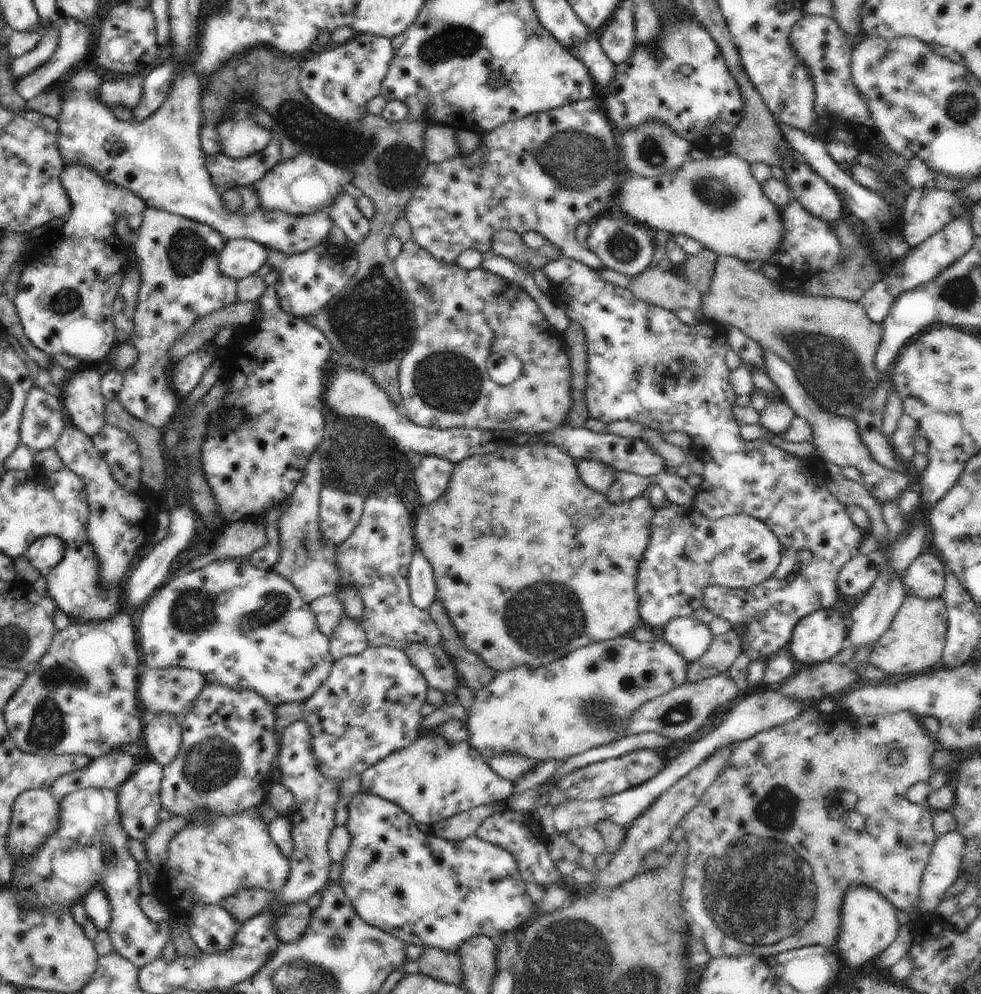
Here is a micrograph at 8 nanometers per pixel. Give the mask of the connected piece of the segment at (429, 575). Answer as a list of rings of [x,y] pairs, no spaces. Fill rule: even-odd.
[[[418,550],[413,552],[408,573],[410,600],[423,611],[428,611],[437,600],[437,584],[432,565]]]

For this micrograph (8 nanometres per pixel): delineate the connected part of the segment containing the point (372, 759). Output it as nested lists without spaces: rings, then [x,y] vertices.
[[[368,646],[362,654],[345,656],[335,661],[322,686],[309,699],[302,702],[302,719],[307,720],[309,724],[315,758],[320,762],[318,770],[327,777],[342,782],[343,778],[362,774],[391,752],[402,750],[426,732],[443,736],[451,743],[466,741],[469,732],[466,723],[462,721],[449,720],[440,728],[430,731],[421,728],[424,717],[420,715],[420,708],[425,703],[428,687],[424,675],[413,666],[408,655],[392,647]]]

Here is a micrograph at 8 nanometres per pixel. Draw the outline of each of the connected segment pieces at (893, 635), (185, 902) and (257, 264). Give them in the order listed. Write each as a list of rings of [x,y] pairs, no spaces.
[[[907,594],[890,628],[875,642],[868,662],[890,675],[931,672],[940,667],[948,625],[948,611],[942,598],[923,599]]]
[[[259,806],[232,816],[197,811],[191,817],[193,820],[169,842],[167,862],[160,871],[154,894],[169,908],[170,914],[188,917],[195,904],[220,905],[222,899],[240,889],[258,887],[277,894],[283,889],[289,877],[289,860],[270,838],[269,826],[261,819]]]
[[[229,239],[219,256],[219,269],[224,276],[241,281],[254,275],[266,264],[267,250],[250,239]]]

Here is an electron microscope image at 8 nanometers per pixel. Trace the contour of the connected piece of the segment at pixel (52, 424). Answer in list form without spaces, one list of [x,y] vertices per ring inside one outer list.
[[[34,386],[23,408],[21,443],[35,451],[52,448],[68,423],[62,400]]]

